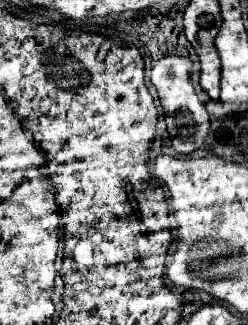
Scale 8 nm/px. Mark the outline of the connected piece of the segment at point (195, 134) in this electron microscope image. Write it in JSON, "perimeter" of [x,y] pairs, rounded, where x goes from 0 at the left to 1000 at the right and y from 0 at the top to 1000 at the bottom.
{"perimeter":[[[665,169],[641,188],[617,188],[617,206],[609,206],[609,255],[633,274],[665,354],[690,354],[690,385],[681,385],[690,446],[714,471],[738,471],[738,477],[778,471],[786,458],[810,458],[843,409],[843,348],[778,274],[770,225],[778,225],[770,182],[730,169]]]}

